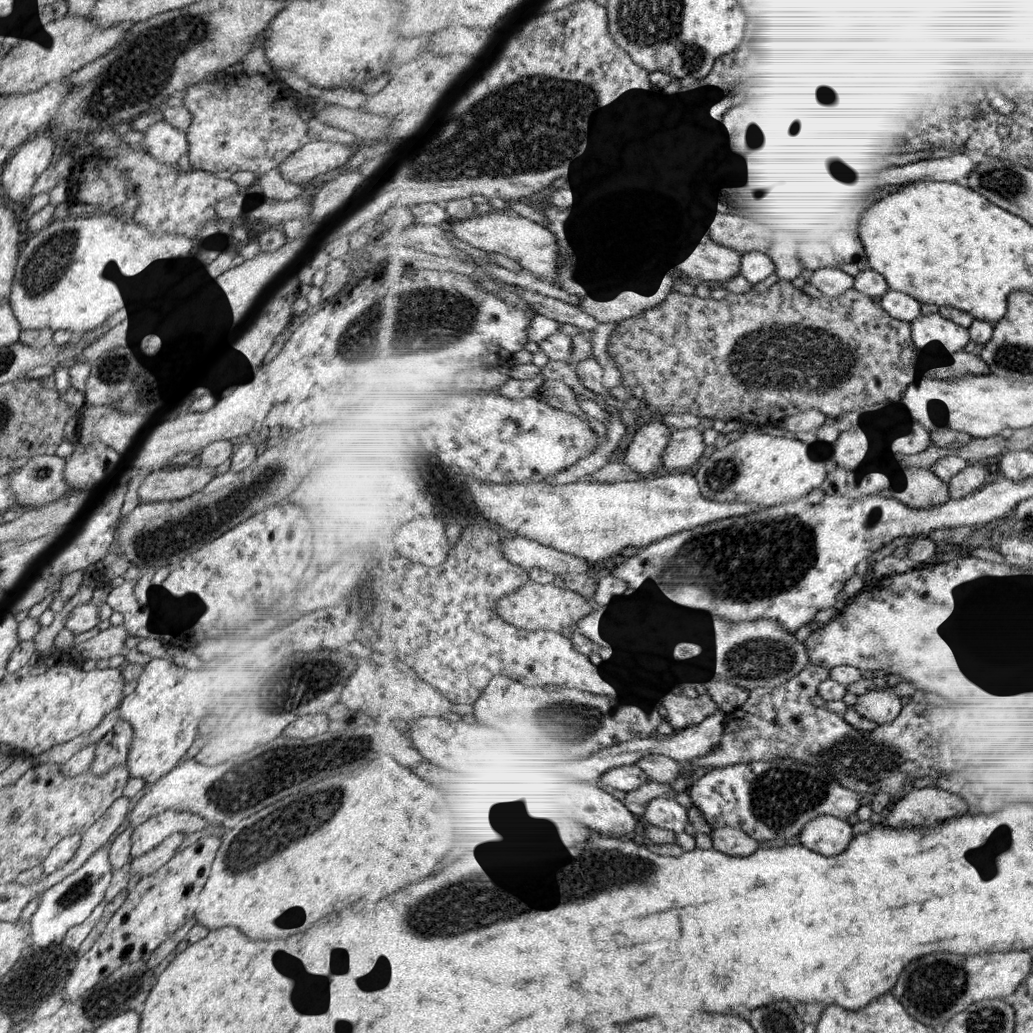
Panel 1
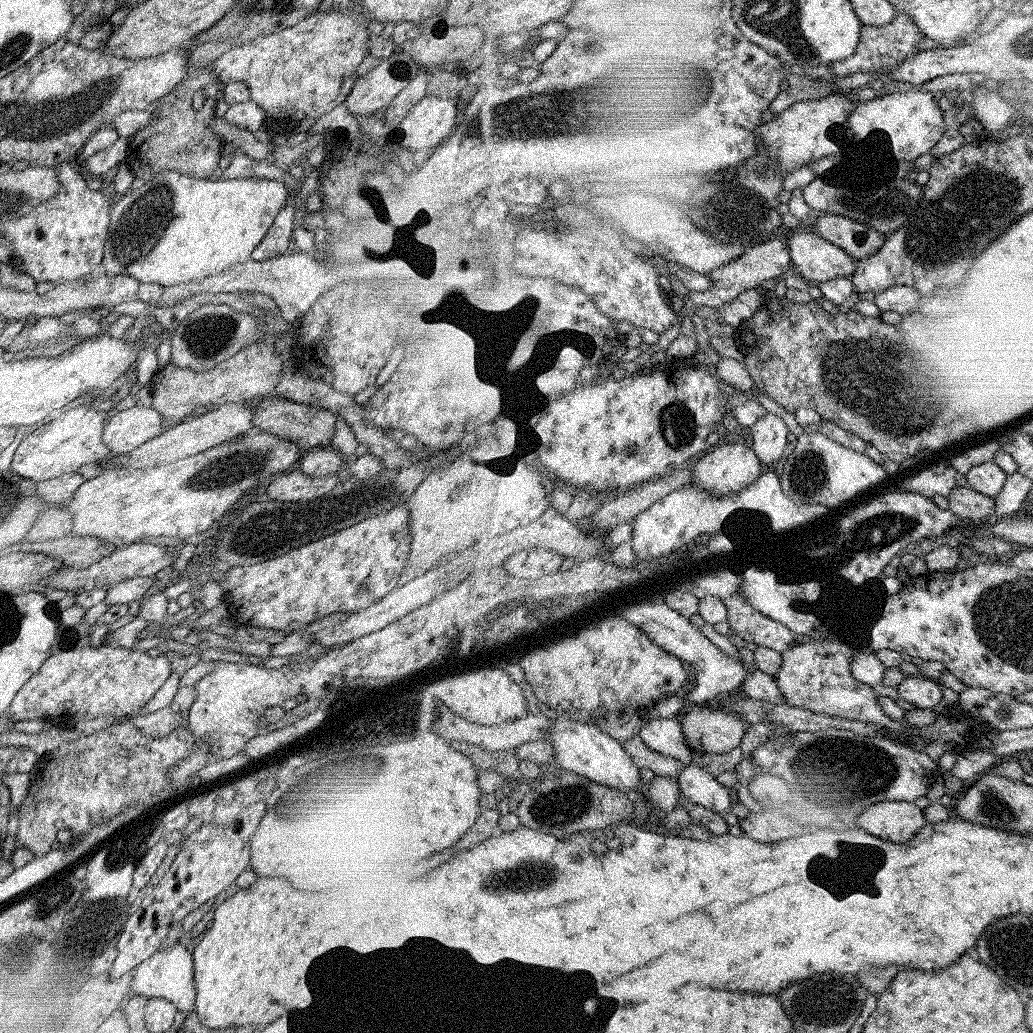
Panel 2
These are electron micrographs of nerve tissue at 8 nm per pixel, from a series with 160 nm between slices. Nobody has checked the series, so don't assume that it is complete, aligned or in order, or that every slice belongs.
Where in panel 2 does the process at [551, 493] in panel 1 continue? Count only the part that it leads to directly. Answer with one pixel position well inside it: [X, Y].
[683, 517]

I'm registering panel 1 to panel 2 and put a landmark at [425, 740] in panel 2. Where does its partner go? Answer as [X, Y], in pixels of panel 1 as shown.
[384, 776]

